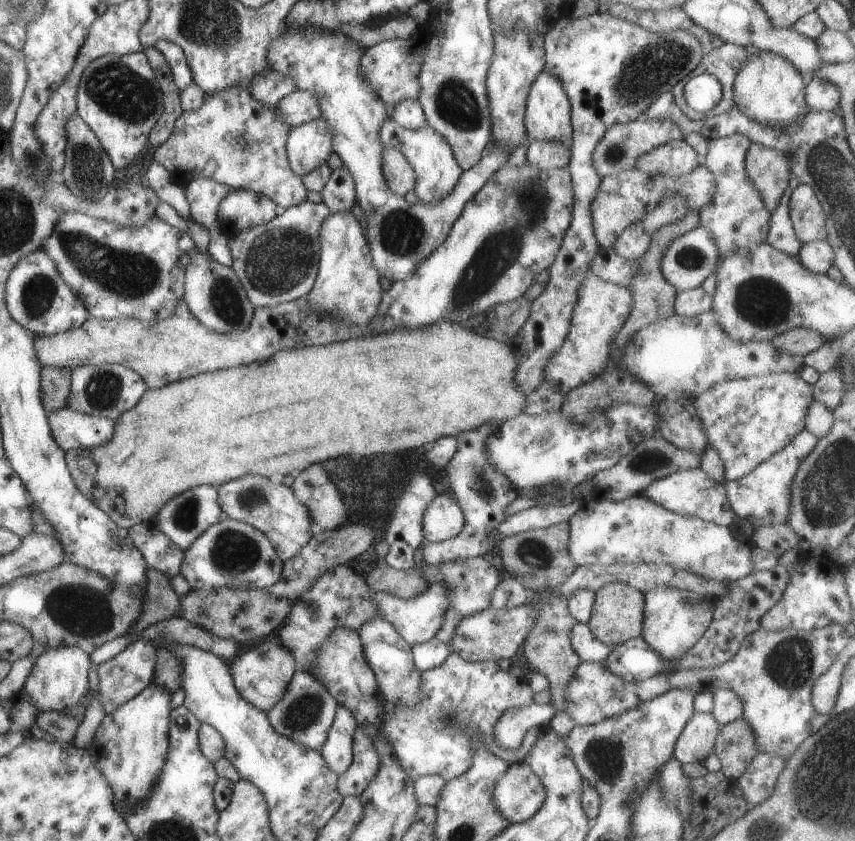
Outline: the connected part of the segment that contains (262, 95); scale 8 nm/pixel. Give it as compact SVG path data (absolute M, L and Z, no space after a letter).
M266 69L261 75L253 78L250 86L254 100L274 107L290 93L297 90L296 79L292 75L282 74L280 71Z

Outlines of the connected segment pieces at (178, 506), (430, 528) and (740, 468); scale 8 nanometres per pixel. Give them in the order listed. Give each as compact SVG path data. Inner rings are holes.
M200 485L171 498L152 520L175 545L185 552L207 528L216 524L223 516L224 512L218 502L217 487Z
M445 491L434 497L423 516L426 541L439 543L462 532L465 516L455 497Z
M781 372L715 384L696 396L693 403L706 429L708 447L716 449L724 461L727 482L746 476L802 432L805 429L807 410L812 401L814 401L813 385L804 381L798 372Z

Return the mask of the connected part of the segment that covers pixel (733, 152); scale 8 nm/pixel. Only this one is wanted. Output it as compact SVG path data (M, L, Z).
M741 134L725 137L715 135L707 142L705 163L715 176L717 193L699 210L698 223L713 234L722 258L729 252L762 245L767 241L772 213L766 208L757 188L754 188L745 167L747 150L752 143Z

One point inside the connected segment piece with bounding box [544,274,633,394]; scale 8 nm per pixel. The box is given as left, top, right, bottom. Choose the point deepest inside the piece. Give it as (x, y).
(602, 308)

